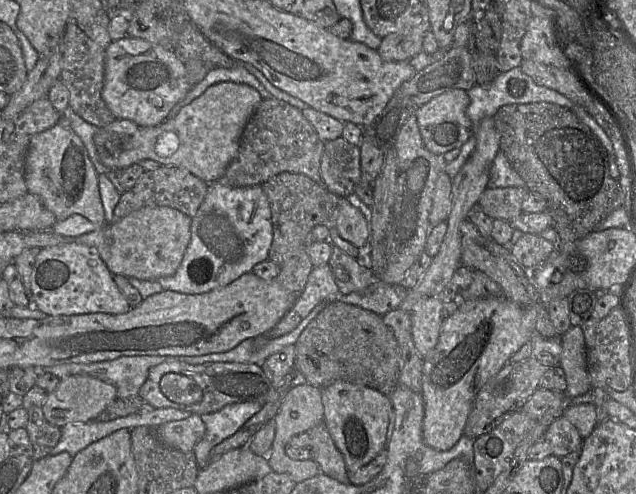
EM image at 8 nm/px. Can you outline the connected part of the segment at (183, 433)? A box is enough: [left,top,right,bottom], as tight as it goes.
[155,413,206,452]

